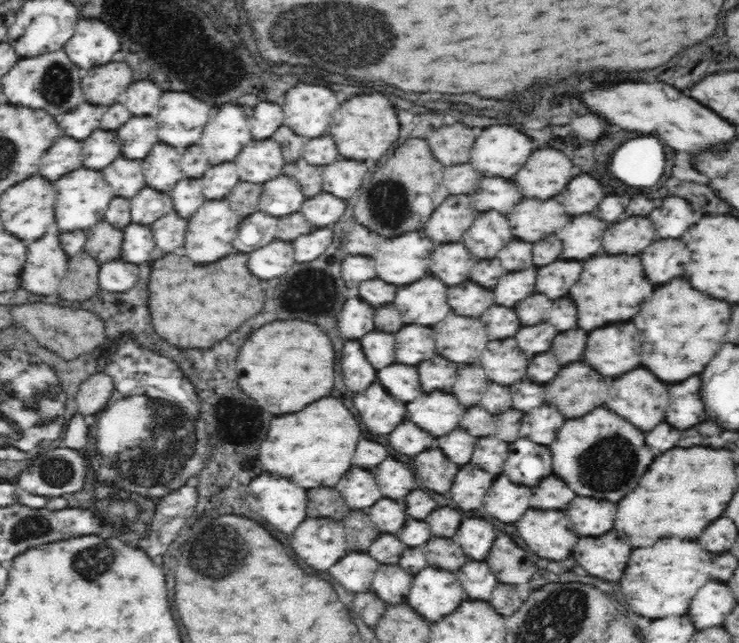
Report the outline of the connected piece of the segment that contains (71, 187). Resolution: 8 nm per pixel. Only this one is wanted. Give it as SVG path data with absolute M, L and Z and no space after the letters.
M78 168L74 172L64 174L60 180L54 182L56 186L56 224L60 232L68 230L82 230L82 228L92 228L100 220L100 210L108 208L110 200L114 198L114 192L106 184L102 172L88 170L88 168Z

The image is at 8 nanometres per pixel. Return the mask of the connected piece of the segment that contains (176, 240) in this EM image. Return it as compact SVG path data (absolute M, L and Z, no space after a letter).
M169 212L166 216L158 218L154 224L149 225L154 234L156 248L164 252L172 252L176 248L184 246L188 220L184 220L176 212Z

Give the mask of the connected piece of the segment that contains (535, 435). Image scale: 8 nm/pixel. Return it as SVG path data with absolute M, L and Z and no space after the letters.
M540 406L536 410L530 410L528 414L524 414L522 418L522 434L528 436L532 442L538 444L550 444L556 434L558 428L564 424L564 416L550 406Z

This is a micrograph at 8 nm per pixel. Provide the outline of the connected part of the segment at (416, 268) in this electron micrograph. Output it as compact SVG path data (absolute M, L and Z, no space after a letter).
M420 232L382 238L374 254L378 276L388 284L410 284L424 278L432 248L432 240Z

